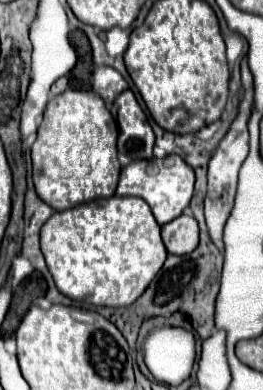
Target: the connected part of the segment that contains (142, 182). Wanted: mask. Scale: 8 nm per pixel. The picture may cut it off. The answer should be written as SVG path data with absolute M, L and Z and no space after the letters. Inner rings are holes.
M168 155L164 159L140 159L140 161L132 161L130 165L122 167L120 173L120 181L118 181L118 189L116 195L136 195L142 197L156 221L160 225L176 219L184 207L188 207L190 197L192 197L192 189L194 189L194 171L190 165L186 165L186 161L178 155Z

